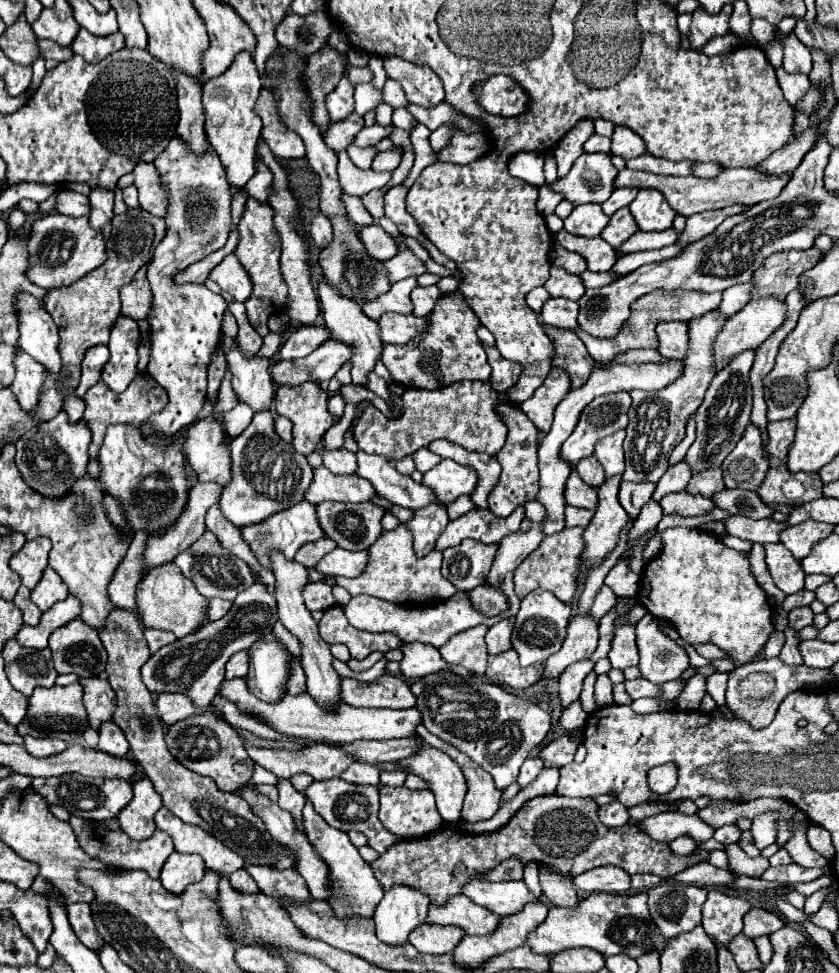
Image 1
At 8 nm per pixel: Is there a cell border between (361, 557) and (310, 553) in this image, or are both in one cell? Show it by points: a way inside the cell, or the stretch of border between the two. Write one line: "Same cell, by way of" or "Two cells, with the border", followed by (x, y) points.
Two cells, with the border (315, 569), (315, 566), (319, 564), (320, 559), (323, 559), (327, 554), (329, 554), (329, 552), (332, 552), (336, 547)

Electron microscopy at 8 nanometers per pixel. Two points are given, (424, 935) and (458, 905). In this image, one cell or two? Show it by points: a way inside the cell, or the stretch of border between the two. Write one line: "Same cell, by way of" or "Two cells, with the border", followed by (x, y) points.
Two cells, with the border (426, 923), (441, 926), (460, 926), (460, 929), (463, 929), (466, 935)

